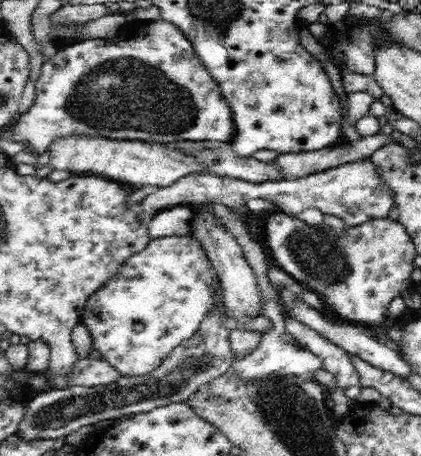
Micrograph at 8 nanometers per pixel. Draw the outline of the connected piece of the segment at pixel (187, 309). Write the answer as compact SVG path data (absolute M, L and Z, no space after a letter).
M172 234L149 239L142 250L128 256L118 266L118 271L89 296L81 312L80 321L92 333L93 348L99 350L103 358L121 372L122 377L148 374L158 368L160 362L174 347L178 347L182 340L198 333L206 317L214 313L225 316L221 281L200 241L192 234Z

